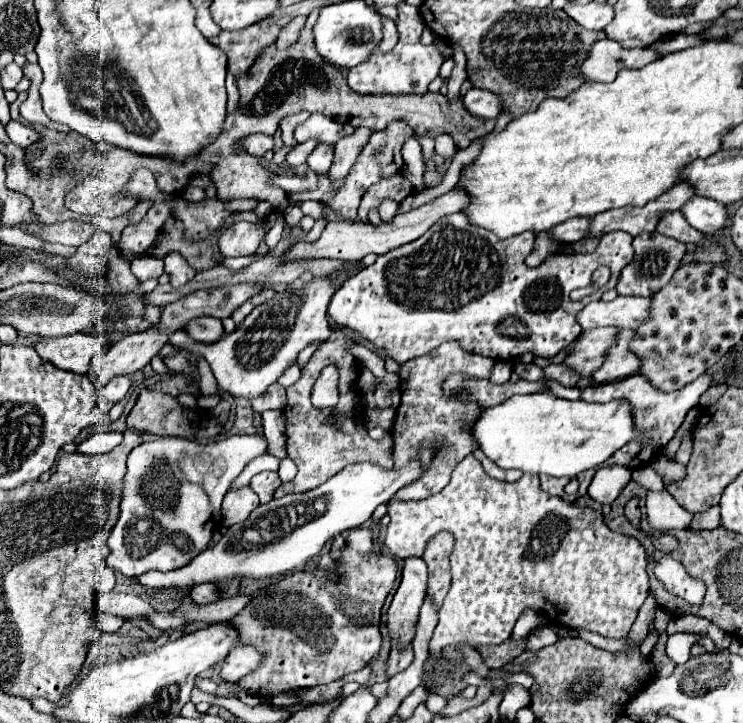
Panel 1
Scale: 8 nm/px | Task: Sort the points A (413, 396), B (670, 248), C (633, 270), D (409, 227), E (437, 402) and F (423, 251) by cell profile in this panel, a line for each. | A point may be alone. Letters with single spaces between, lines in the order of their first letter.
A E
B C
D
F

